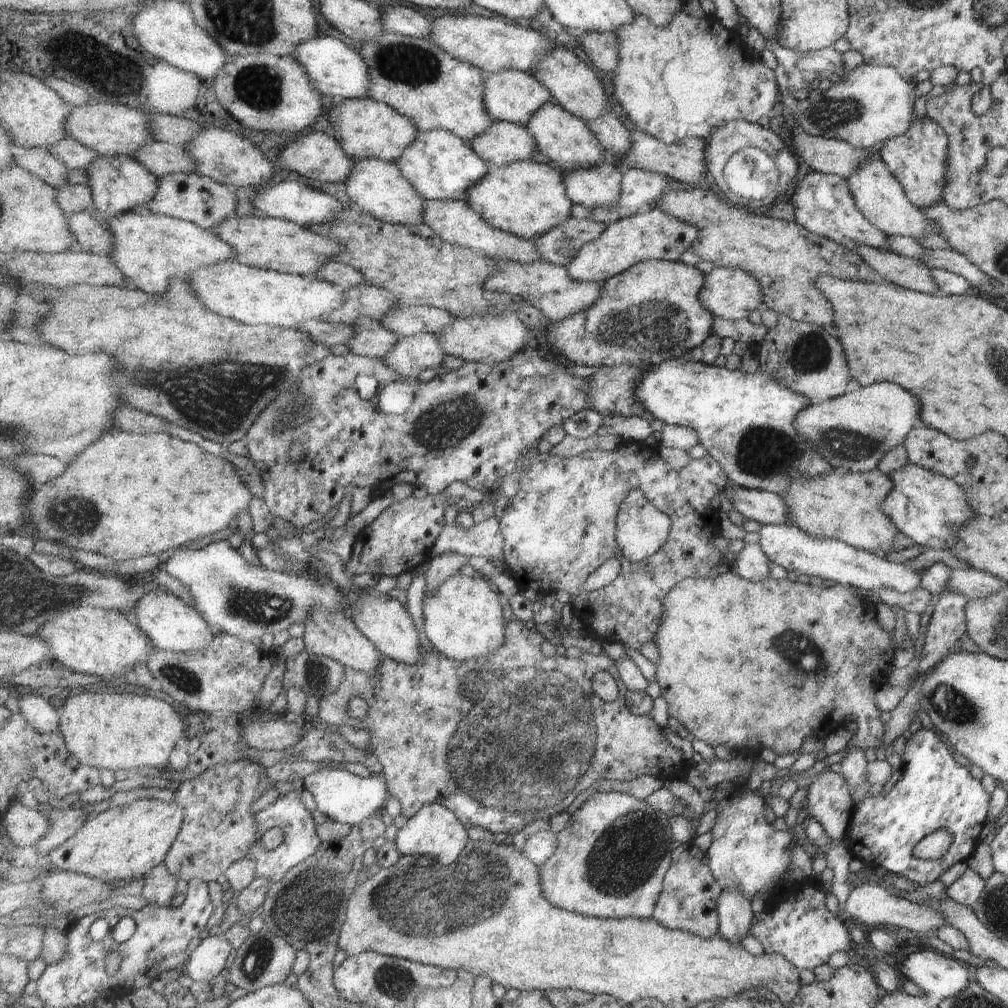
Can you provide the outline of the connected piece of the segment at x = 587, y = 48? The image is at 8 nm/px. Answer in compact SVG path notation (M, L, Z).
M585 32L577 43L588 55L595 68L611 76L615 74L619 64L618 46L620 43L615 33Z

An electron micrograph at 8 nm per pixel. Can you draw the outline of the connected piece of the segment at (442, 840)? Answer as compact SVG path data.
M439 803L426 804L414 817L408 819L396 836L397 850L405 855L427 855L439 859L444 865L455 862L466 849L471 836L460 817Z

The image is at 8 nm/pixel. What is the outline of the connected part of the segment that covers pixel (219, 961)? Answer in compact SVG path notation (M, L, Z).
M209 934L189 957L185 973L193 980L209 982L219 977L231 956L232 944L223 936Z

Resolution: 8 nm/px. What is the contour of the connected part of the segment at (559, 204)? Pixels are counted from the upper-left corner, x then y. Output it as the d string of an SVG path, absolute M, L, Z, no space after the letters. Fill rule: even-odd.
M531 160L503 166L490 164L488 175L466 192L465 202L495 228L533 242L544 232L565 222L571 216L574 204L564 185L562 172L549 163Z

